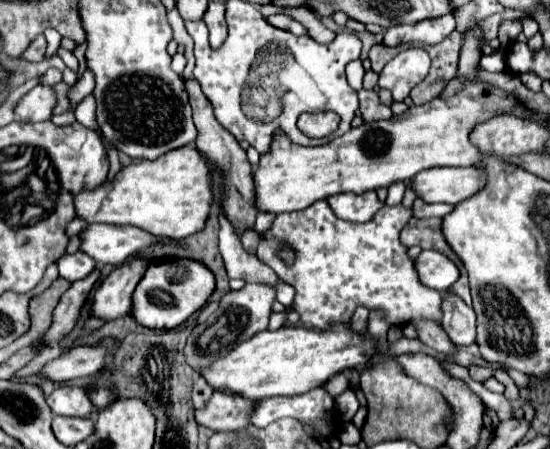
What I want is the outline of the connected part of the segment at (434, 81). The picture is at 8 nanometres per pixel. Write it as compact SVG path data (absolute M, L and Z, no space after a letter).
M454 30L444 42L436 44L436 46L426 46L426 52L432 58L432 68L430 68L428 78L424 78L424 82L420 82L412 90L414 106L428 104L428 102L432 102L434 98L438 98L444 92L446 84L456 74L460 44L462 44L462 34Z

